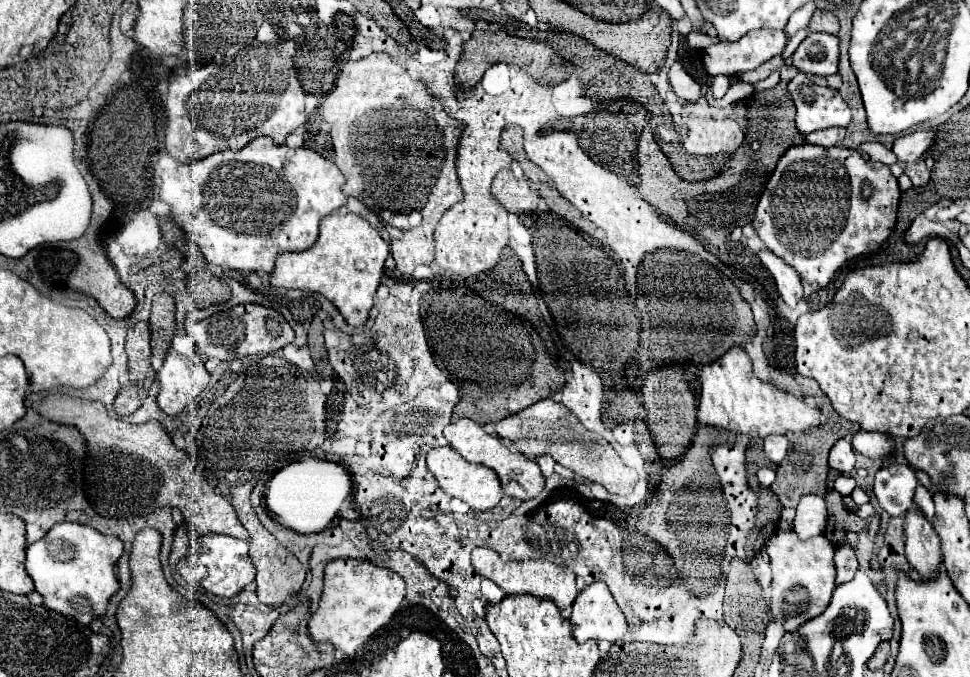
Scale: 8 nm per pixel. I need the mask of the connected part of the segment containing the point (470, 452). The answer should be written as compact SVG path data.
M459 418L459 420L451 422L449 426L445 426L443 434L445 434L449 446L455 448L467 462L483 464L483 466L493 468L493 470L499 474L503 492L505 492L507 496L521 498L521 500L529 500L529 498L537 496L537 494L543 490L545 478L543 478L543 474L541 474L537 462L535 462L535 460L529 460L529 458L527 458L525 454L521 454L521 452L513 452L511 448L507 448L499 436L487 434L487 432L483 430L483 426L477 424L475 420L471 420L471 418Z

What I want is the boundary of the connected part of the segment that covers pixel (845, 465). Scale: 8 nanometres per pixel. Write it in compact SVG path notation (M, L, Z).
M841 438L829 452L829 466L841 474L849 474L855 468L855 452L849 438Z

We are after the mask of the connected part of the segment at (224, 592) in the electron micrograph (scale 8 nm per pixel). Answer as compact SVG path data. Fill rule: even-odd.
M203 534L203 536L197 536L195 542L197 546L189 548L187 556L179 560L179 572L187 582L199 584L211 594L233 598L249 582L255 580L255 568L247 554L249 540L237 540L225 534Z

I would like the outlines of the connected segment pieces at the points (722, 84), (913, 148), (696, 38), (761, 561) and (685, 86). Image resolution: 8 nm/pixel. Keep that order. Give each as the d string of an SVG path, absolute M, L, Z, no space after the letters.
M718 74L713 77L710 90L715 98L722 98L729 88L730 83L726 75Z
M931 130L909 132L905 136L899 136L893 142L893 152L901 162L917 162L931 148L933 140L935 140L935 134Z
M691 32L687 36L687 42L691 48L705 49L710 45L721 43L722 40L718 36L710 37L706 34Z
M763 548L758 553L758 566L757 566L757 579L763 591L765 591L772 582L772 574L770 573L770 560L769 556L766 553L765 549Z
M679 60L669 70L669 82L673 86L673 92L683 100L697 100L701 96L701 86L687 74Z

